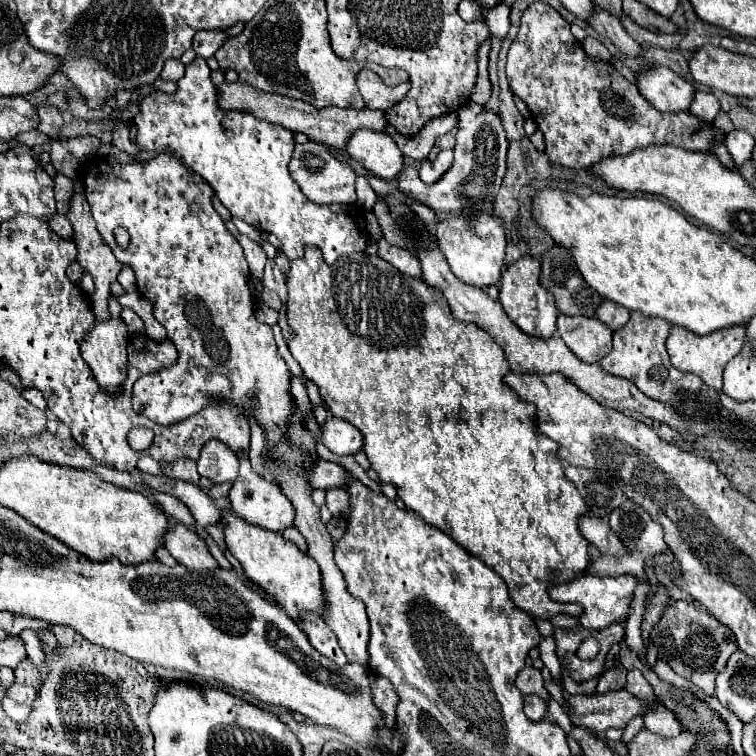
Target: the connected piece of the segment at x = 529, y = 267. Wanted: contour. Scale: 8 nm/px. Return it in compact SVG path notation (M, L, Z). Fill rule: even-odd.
M524 256L512 266L508 266L502 272L500 278L500 304L508 318L526 334L538 336L538 338L552 338L556 332L556 318L558 318L558 308L554 304L554 298L548 290L544 290L538 282L540 278L540 260Z

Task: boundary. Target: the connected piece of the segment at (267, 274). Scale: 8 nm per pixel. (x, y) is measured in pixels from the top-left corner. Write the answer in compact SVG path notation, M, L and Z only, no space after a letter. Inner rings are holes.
M268 259L266 262L262 284L264 284L268 290L274 290L274 292L280 296L282 304L286 304L286 280L284 280L282 272L278 270L278 266L276 266L272 259Z

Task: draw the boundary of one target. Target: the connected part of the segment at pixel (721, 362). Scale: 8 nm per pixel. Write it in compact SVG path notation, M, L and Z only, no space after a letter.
M672 326L668 342L666 342L666 350L668 350L670 362L674 368L700 376L704 380L704 384L708 384L710 388L720 392L722 390L722 372L724 372L726 364L742 350L744 344L746 344L746 328L744 326L730 326L730 328L718 330L708 336L698 336L684 328Z

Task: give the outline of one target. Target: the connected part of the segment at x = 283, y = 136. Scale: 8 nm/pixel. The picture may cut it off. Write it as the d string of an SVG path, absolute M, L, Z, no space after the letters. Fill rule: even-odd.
M196 56L192 64L186 66L186 76L180 80L180 96L164 94L160 90L152 90L148 96L140 100L140 110L134 118L136 126L136 144L142 152L174 152L178 154L186 166L200 174L216 192L218 200L232 212L232 216L242 218L250 226L260 232L274 234L282 242L282 250L290 260L302 258L304 248L316 246L322 252L324 262L334 264L340 256L352 252L364 252L368 246L368 234L364 226L364 210L360 206L318 206L304 198L298 184L288 174L288 162L294 150L294 132L284 130L284 126L276 126L264 120L258 120L254 114L246 110L220 110L216 102L218 88L212 84L210 68L204 58Z

